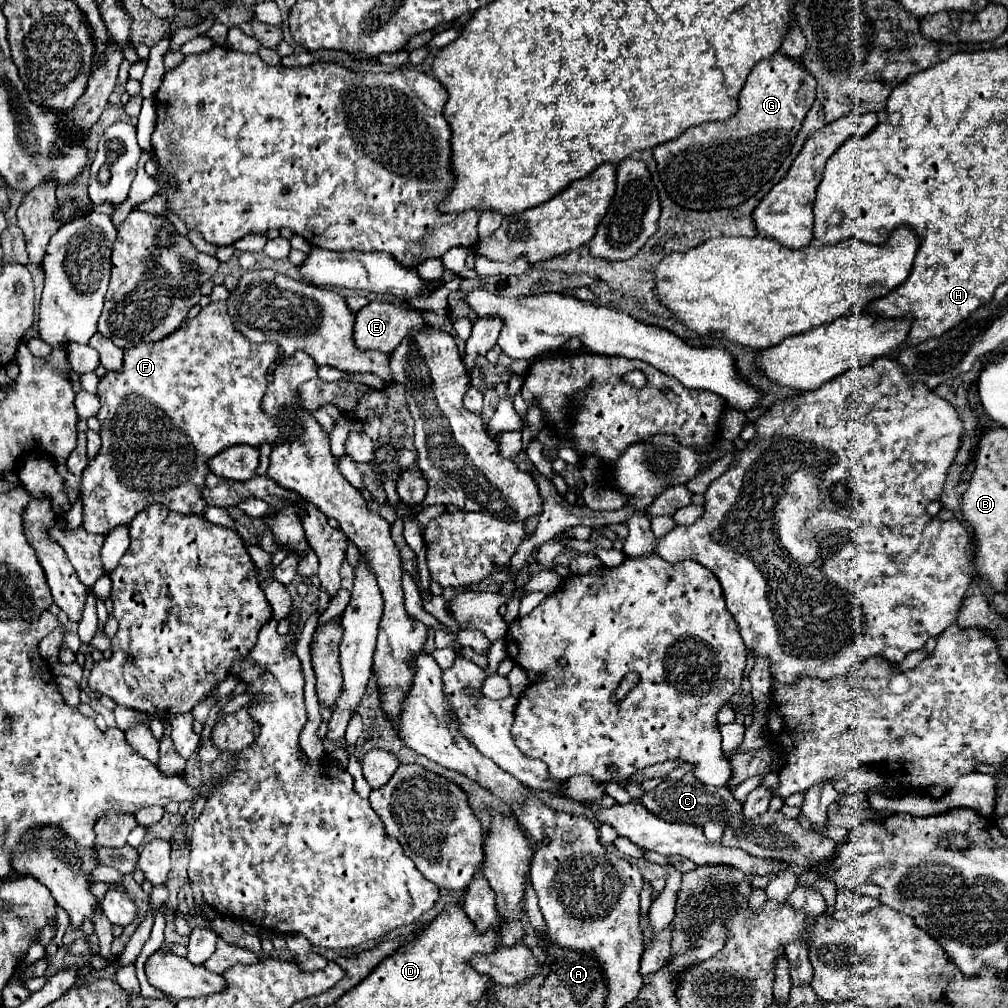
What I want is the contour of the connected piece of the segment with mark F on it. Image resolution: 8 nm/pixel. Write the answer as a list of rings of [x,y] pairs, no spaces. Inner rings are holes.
[[[210,302],[206,308],[200,310],[200,314],[192,320],[186,320],[178,330],[174,330],[172,334],[168,334],[166,338],[158,340],[158,342],[150,342],[150,344],[138,344],[134,348],[126,348],[124,350],[124,364],[118,372],[106,372],[102,378],[100,378],[100,384],[98,384],[98,390],[96,390],[96,396],[102,404],[100,412],[98,412],[98,422],[100,422],[100,436],[102,436],[102,448],[100,452],[90,460],[90,464],[84,468],[82,472],[82,482],[80,482],[80,498],[82,498],[82,528],[86,532],[92,532],[92,534],[108,534],[114,526],[120,526],[120,524],[130,524],[134,520],[134,516],[138,512],[142,512],[146,506],[154,504],[154,502],[160,502],[176,512],[192,512],[192,514],[204,514],[206,510],[206,500],[202,498],[202,490],[204,490],[204,484],[206,484],[206,476],[210,474],[210,468],[208,468],[208,460],[212,460],[216,454],[220,454],[222,450],[226,450],[228,446],[236,446],[236,444],[252,444],[252,446],[260,446],[264,442],[268,444],[274,444],[280,436],[282,440],[288,440],[292,438],[292,434],[288,434],[282,426],[280,426],[268,418],[262,408],[260,408],[260,400],[264,396],[264,390],[266,390],[266,374],[268,374],[268,366],[274,362],[278,354],[278,348],[276,344],[272,342],[262,342],[262,344],[252,344],[250,340],[246,340],[234,326],[232,326],[232,320],[226,312],[226,302]]]

